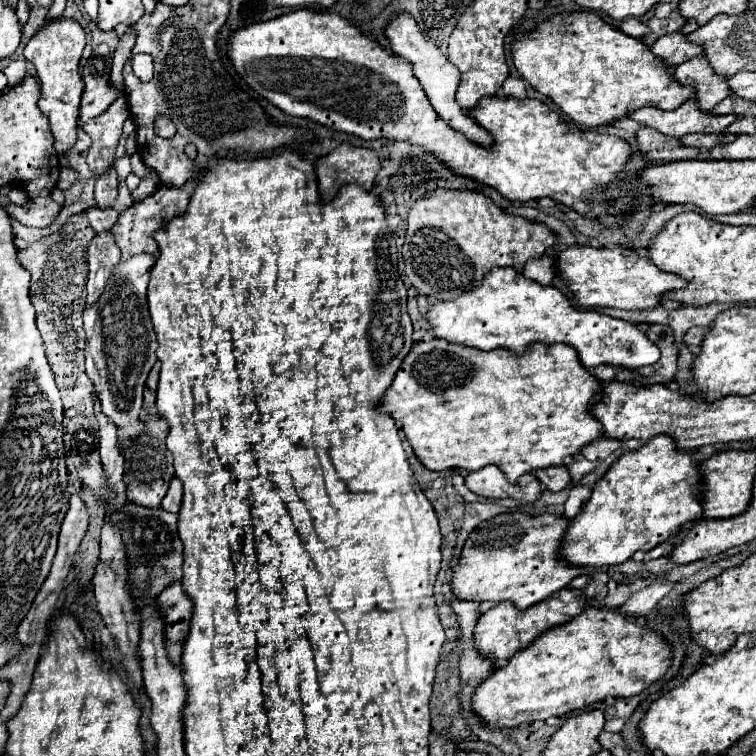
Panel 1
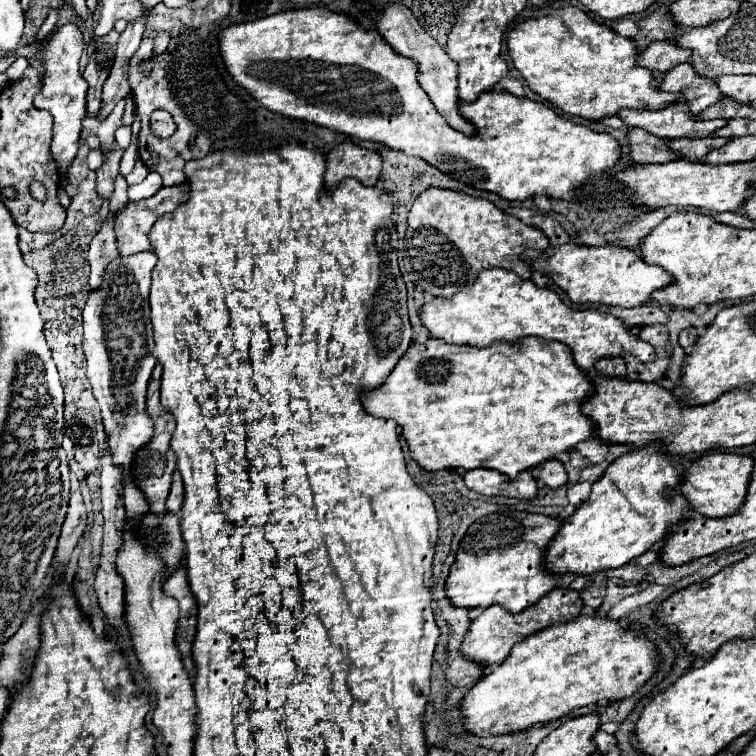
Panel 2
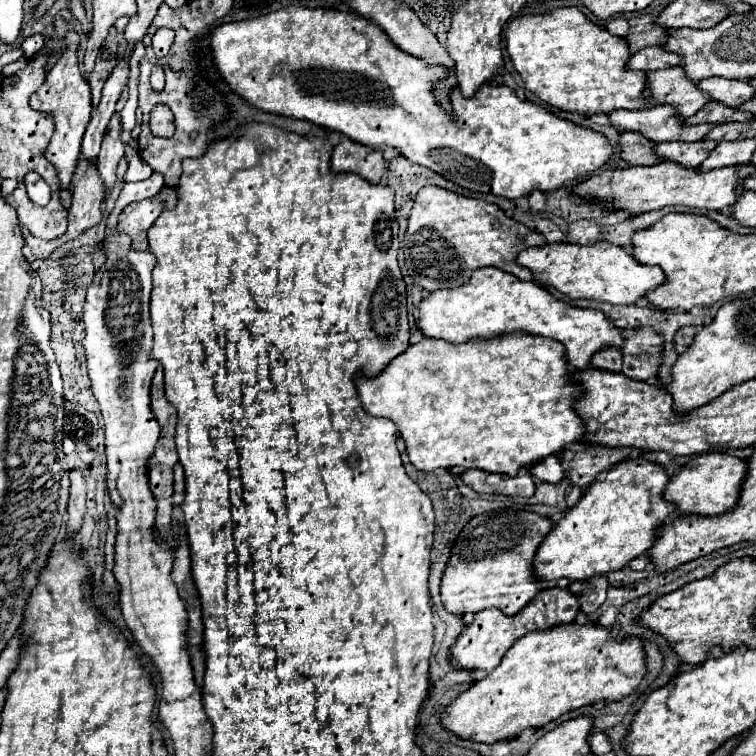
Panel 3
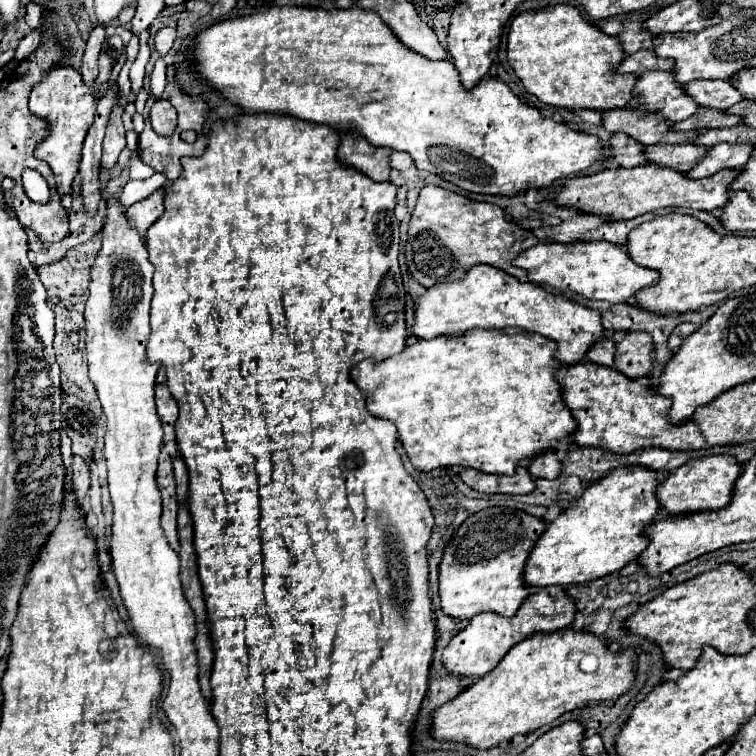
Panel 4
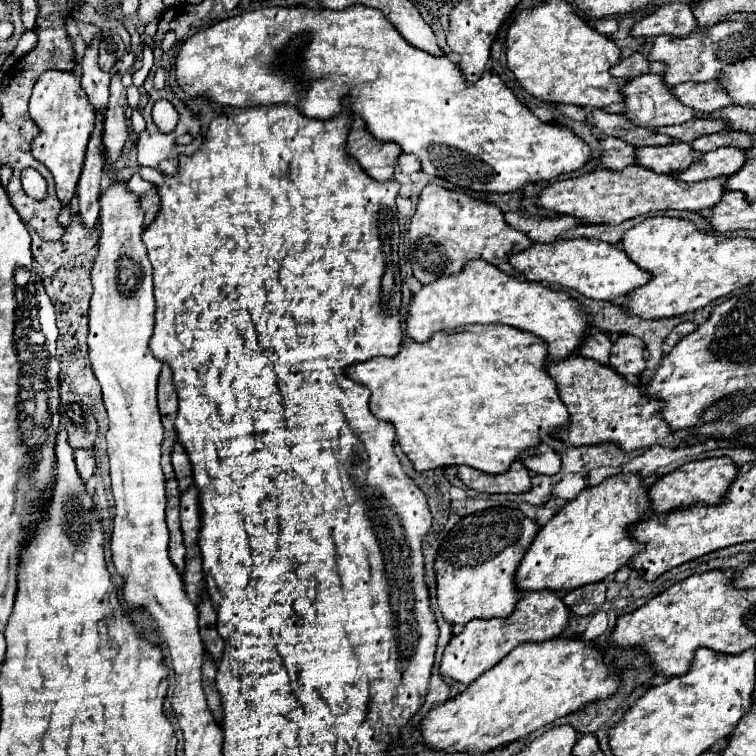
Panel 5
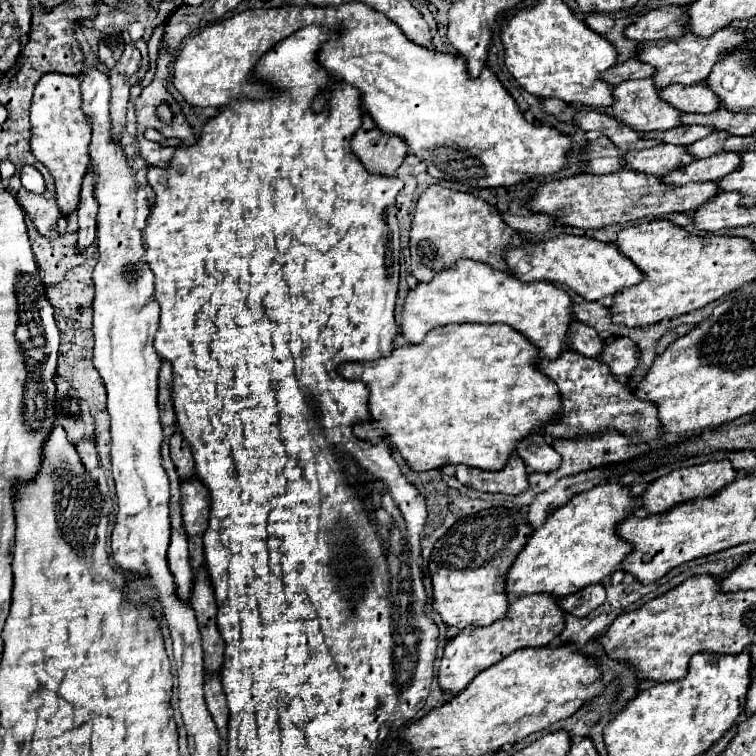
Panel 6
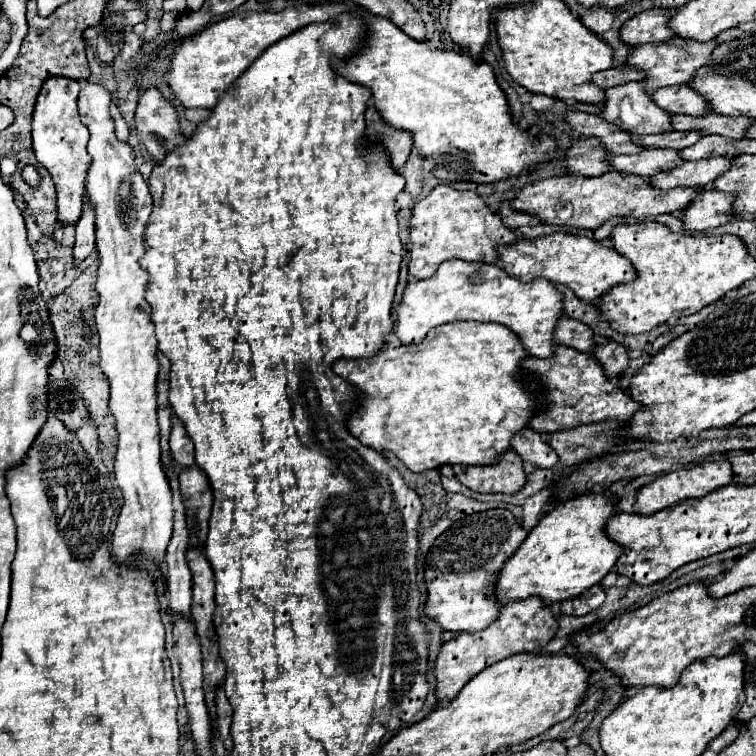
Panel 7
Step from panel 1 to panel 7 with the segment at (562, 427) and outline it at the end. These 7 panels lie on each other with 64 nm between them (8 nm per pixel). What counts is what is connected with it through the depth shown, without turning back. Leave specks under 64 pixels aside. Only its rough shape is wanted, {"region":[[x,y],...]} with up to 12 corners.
{"region":[[502,324],[336,360],[348,432],[408,470],[494,464],[540,394]]}

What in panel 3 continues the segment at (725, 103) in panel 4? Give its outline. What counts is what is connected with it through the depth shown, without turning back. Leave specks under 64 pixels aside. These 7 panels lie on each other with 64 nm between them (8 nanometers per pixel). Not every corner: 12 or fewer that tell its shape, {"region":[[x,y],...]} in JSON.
{"region":[[708,78],[696,86],[724,106],[752,98],[744,80]]}

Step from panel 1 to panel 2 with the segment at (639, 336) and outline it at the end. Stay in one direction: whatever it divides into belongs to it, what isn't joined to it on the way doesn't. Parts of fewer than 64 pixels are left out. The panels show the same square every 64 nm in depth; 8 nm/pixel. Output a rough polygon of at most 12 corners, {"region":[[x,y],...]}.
{"region":[[504,268],[432,298],[432,338],[484,348],[526,336],[604,356],[656,358],[620,318],[574,310]]}

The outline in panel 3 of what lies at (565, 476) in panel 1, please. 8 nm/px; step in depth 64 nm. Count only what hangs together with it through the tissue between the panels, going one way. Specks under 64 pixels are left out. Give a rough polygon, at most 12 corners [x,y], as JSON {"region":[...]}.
{"region":[[552,454],[530,466],[542,482],[558,484],[564,478],[562,462]]}

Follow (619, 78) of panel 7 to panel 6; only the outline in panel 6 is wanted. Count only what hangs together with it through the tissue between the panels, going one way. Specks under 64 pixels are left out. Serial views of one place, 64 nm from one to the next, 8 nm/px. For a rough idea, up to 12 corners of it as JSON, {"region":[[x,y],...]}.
{"region":[[636,58],[600,72],[600,80],[616,86],[630,78],[650,78],[652,66]]}

